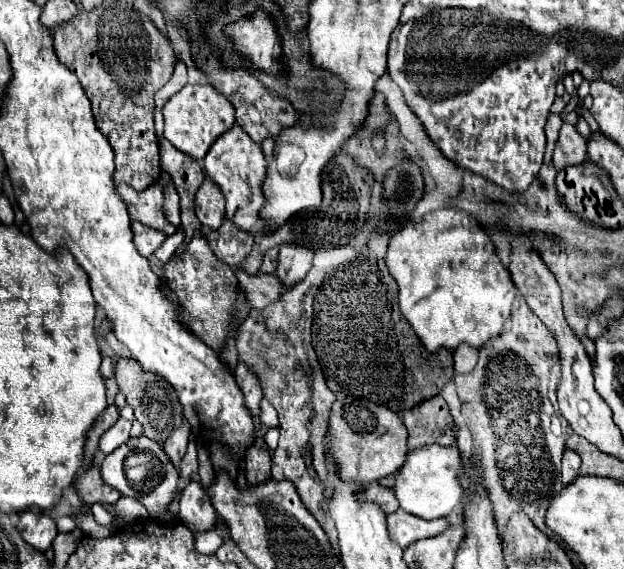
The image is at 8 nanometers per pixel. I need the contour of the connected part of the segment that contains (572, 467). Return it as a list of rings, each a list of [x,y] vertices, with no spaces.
[[[564,450],[564,458],[562,458],[562,484],[570,484],[572,480],[578,478],[578,470],[580,470],[580,456],[574,454],[572,450]]]

